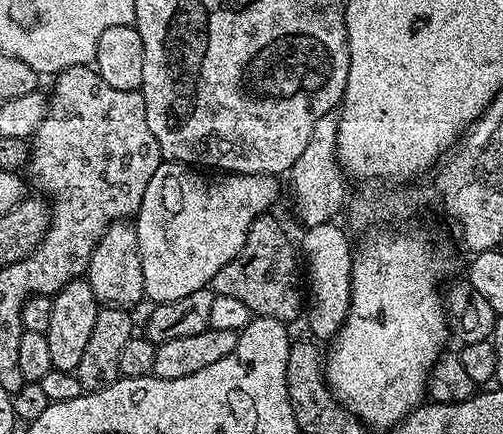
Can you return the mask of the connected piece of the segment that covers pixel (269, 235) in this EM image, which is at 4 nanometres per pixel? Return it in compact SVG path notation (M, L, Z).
M268 212L251 222L241 252L217 276L213 276L210 289L221 296L234 296L242 300L252 315L260 318L276 318L284 324L291 324L295 317L305 310L305 286L301 281L301 258L291 247L283 226Z

